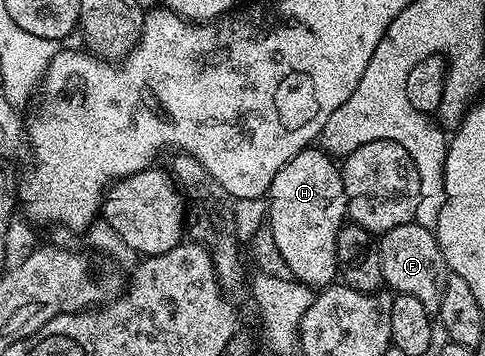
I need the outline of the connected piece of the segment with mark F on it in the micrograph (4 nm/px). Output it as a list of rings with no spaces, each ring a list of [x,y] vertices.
[[[413,221],[406,225],[398,225],[398,229],[385,231],[383,235],[379,236],[378,242],[380,245],[380,256],[382,257],[382,277],[385,284],[389,288],[392,286],[393,292],[415,297],[425,307],[428,315],[439,316],[440,306],[442,305],[442,293],[446,293],[446,281],[450,272],[446,257],[440,251],[433,228],[424,227],[422,224]]]

